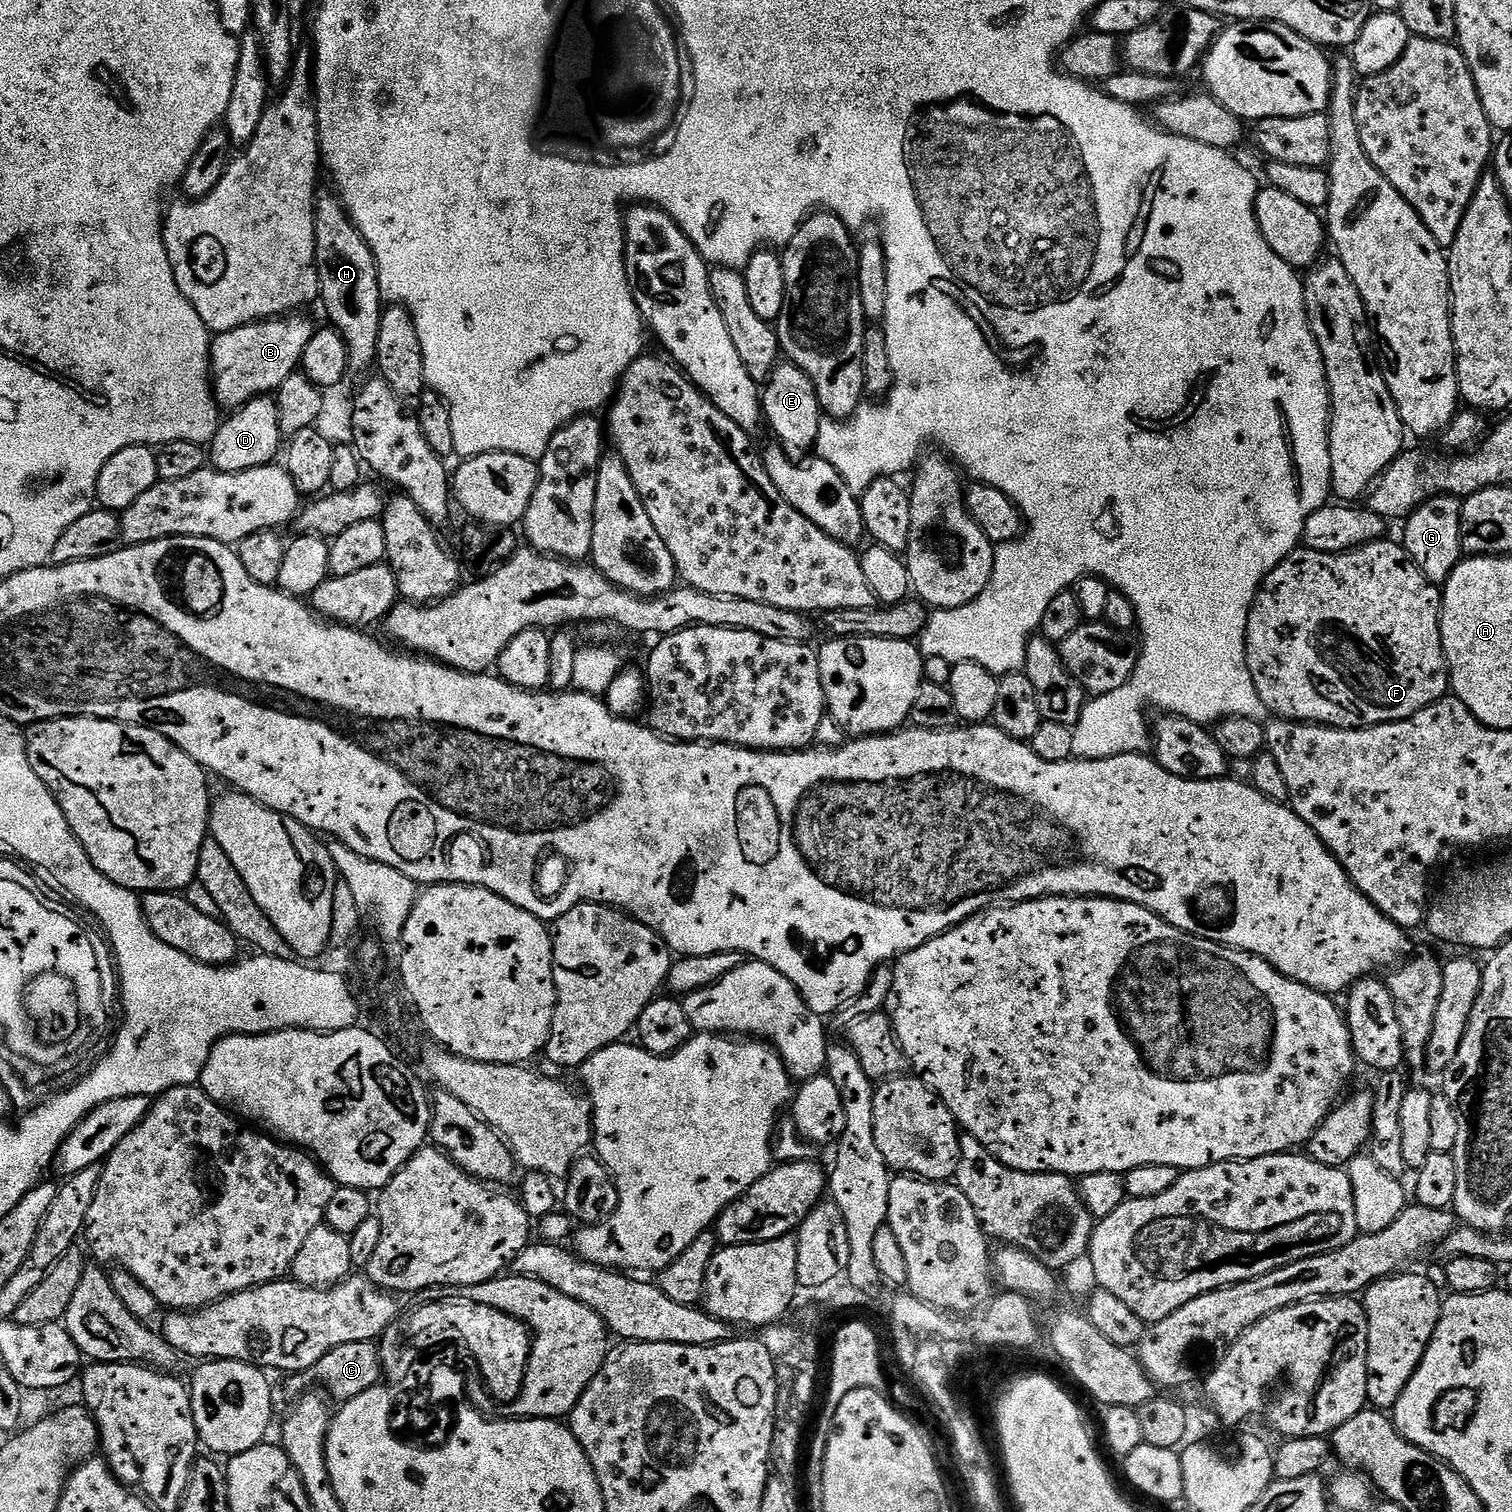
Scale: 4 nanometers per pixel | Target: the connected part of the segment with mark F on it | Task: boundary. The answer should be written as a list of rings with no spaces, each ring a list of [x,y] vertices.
[[[1391,538],[1375,540],[1349,552],[1326,554],[1318,550],[1299,547],[1260,583],[1252,603],[1246,626],[1246,662],[1250,678],[1254,678],[1254,690],[1267,706],[1273,717],[1282,720],[1297,720],[1299,724],[1325,724],[1327,728],[1372,728],[1376,724],[1395,724],[1398,720],[1410,718],[1423,708],[1429,708],[1449,691],[1448,663],[1442,650],[1440,633],[1440,598],[1442,592],[1430,583],[1422,570],[1408,557],[1403,543],[1396,544]]]

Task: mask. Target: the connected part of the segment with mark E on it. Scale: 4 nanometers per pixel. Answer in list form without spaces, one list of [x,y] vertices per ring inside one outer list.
[[[776,364],[762,388],[762,416],[766,421],[766,428],[776,435],[775,443],[791,460],[799,462],[815,449],[822,419],[820,403],[814,390],[814,382],[806,378],[797,364]]]

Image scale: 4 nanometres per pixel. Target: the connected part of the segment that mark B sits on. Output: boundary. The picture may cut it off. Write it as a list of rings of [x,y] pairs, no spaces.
[[[304,314],[261,320],[259,324],[247,324],[213,335],[210,379],[216,403],[221,409],[235,410],[254,398],[275,393],[282,382],[300,368],[306,346],[318,330],[310,317],[300,315]]]

